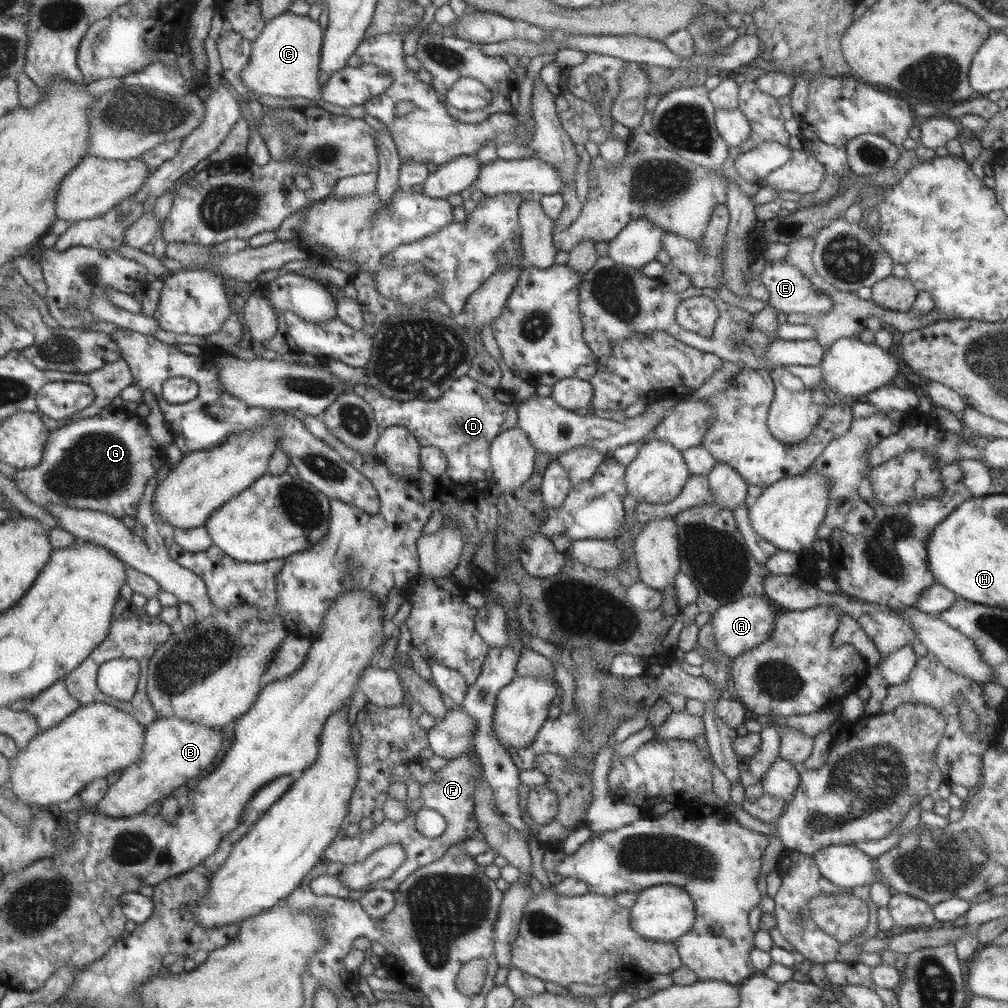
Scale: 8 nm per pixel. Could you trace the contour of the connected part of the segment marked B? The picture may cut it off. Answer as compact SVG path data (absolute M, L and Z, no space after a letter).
M176 716L158 717L144 729L142 759L126 767L120 778L109 786L106 795L95 805L95 814L121 818L145 813L150 804L162 802L170 792L210 768L228 734L229 729L210 728Z

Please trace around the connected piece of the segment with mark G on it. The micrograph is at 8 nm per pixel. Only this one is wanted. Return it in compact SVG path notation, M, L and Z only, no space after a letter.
M110 405L96 416L73 420L62 427L51 430L44 448L42 462L34 468L18 469L14 475L14 486L39 506L72 506L84 510L97 510L122 520L123 516L136 518L138 505L144 495L145 486L167 460L166 450L160 447L148 433L145 419L138 414Z

